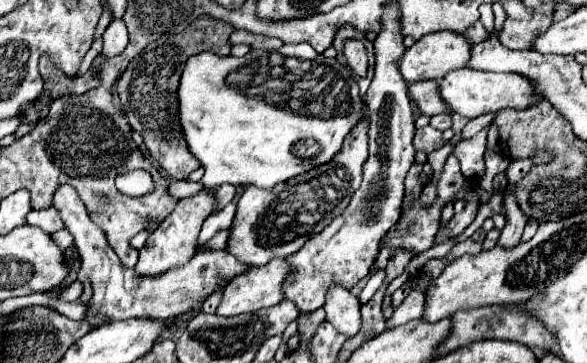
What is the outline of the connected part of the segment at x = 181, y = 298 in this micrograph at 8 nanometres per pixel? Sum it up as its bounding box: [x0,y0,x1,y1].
[53,185,249,327]

